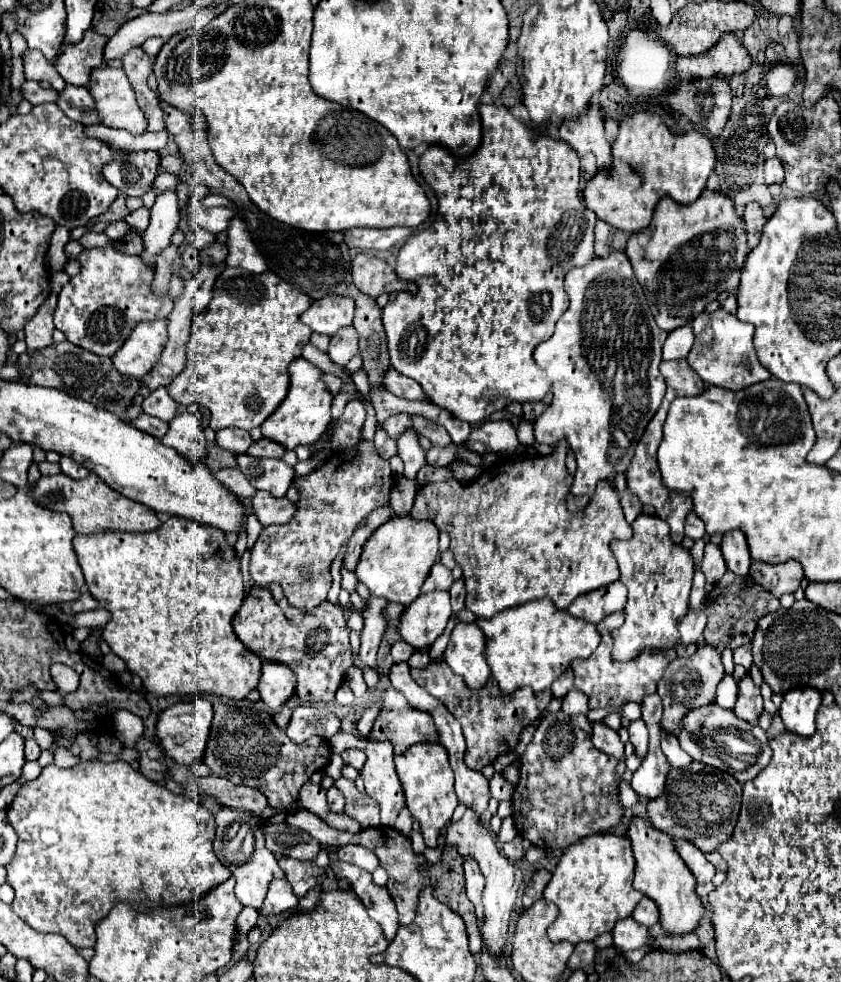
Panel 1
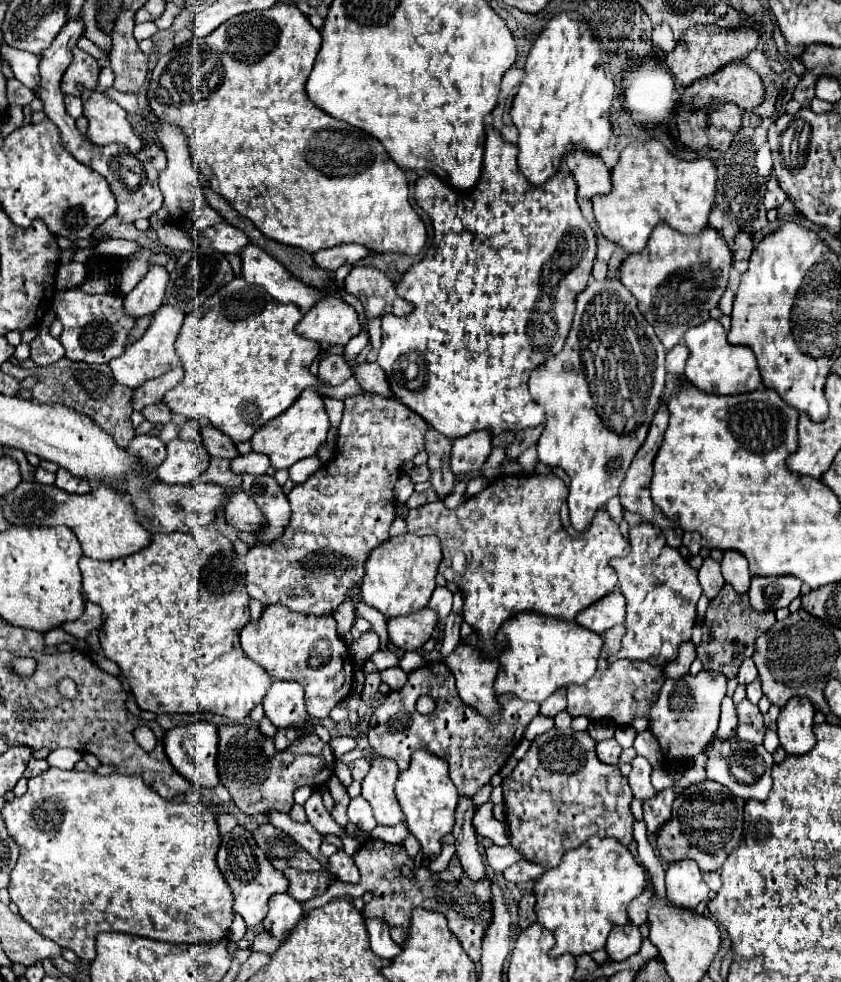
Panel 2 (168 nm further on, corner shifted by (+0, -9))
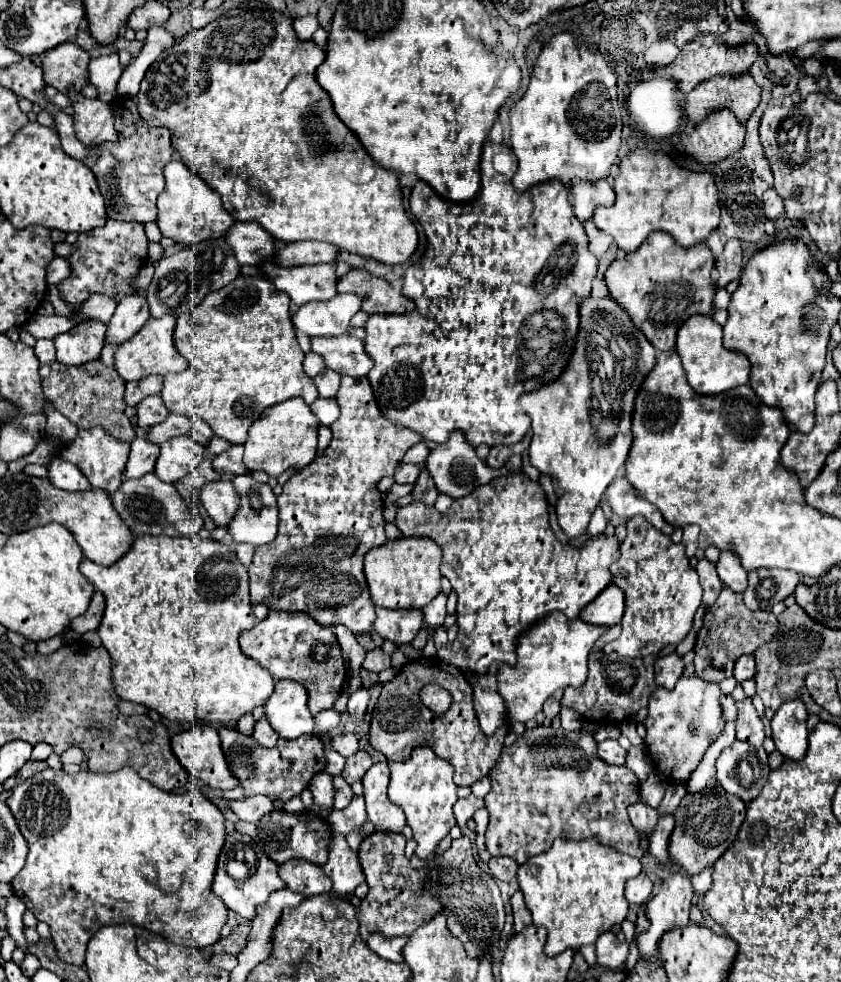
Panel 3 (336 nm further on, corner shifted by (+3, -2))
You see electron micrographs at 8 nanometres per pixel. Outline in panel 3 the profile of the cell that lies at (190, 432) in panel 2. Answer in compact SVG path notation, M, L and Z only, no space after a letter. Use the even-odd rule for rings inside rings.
M168 415L166 421L150 427L146 439L156 443L156 445L162 445L164 441L168 441L172 437L188 435L190 433L190 425L194 425L194 419L186 419L186 417L178 419L178 415Z

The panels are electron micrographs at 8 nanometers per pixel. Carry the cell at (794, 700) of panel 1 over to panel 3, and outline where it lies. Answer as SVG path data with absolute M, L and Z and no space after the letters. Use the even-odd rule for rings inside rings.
M786 701L772 717L772 739L776 751L790 761L800 761L808 749L808 713L800 701Z

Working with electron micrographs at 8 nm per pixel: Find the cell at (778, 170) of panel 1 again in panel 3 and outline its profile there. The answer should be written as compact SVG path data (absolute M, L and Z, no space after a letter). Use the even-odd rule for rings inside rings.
M772 187L762 195L762 203L764 203L764 213L766 213L766 217L768 217L770 221L776 221L776 219L782 215L782 211L784 211L782 199L774 193Z

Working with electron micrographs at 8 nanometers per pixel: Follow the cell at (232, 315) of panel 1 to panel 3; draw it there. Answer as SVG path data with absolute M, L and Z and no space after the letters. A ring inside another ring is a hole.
M242 275L220 291L208 293L194 311L178 317L174 345L186 357L188 369L164 377L162 401L168 411L186 417L200 417L210 425L214 435L226 439L232 445L242 445L246 441L248 427L262 415L266 407L292 397L302 397L306 405L312 405L312 401L318 397L318 391L302 369L304 353L296 341L288 309L290 297L278 291L270 281Z

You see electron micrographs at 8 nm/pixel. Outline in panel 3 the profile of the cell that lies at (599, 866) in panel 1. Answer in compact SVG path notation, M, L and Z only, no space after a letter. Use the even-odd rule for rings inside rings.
M594 837L584 839L584 841L554 841L554 845L536 857L530 857L524 865L518 869L518 885L520 891L524 893L524 903L532 913L534 925L542 925L548 931L548 941L544 953L548 957L554 957L562 953L564 949L578 949L588 943L596 943L596 939L612 931L616 925L620 925L626 915L628 915L628 901L624 897L624 883L630 877L640 875L642 865L640 859L622 855L614 849L606 849L600 841L594 841Z

